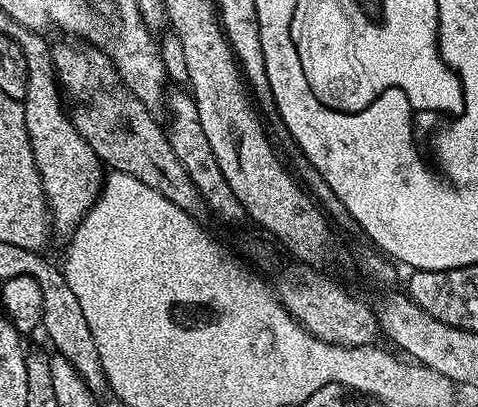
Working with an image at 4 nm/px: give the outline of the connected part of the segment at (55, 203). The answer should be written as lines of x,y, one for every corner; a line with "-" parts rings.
28,32
28,39
19,45
26,57
26,69
28,70
28,84
26,85
26,97
22,100
26,113
26,133
30,137
30,149
34,153
36,168
42,181
44,199
48,202
48,214
53,228
56,227
65,233
76,230
78,224
84,220
84,215
91,209
96,199
100,196
102,186
102,164
100,158
90,149
90,145
74,129
72,120
69,119
65,104
62,102
62,92
52,66
51,46
45,41
41,32

